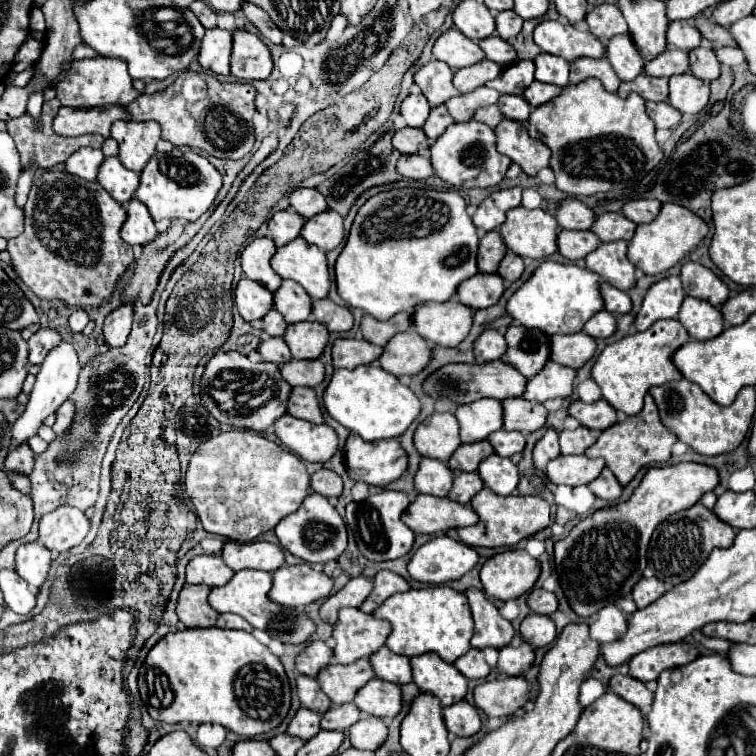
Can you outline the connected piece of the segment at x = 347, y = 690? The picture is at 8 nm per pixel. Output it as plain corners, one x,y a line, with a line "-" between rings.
368,659
356,661
354,665
338,665
332,663
318,675
318,683
324,689
324,693
332,699
334,705
350,703
362,685
366,685
370,679
374,679
376,673

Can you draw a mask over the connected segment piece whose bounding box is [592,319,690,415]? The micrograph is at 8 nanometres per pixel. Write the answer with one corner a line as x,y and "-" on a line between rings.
678,319
656,321
650,331
628,335
612,345
608,345
592,367
592,377
602,389
602,397
616,409
626,415
636,415
644,407
644,395
650,387
662,385
668,381
682,379
682,373
674,367
672,355
678,347
690,341
688,331
680,325

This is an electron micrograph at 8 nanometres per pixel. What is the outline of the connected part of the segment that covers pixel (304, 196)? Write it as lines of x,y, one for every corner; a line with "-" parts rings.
302,187
290,193
290,205
306,219
324,213
328,209
326,197
318,189
302,189

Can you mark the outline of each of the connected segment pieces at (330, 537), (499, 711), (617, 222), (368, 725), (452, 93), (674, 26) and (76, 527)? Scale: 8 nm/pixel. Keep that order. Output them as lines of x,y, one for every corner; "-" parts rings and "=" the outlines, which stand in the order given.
310,493
306,501
302,503
302,509
298,509
298,513
292,513
284,521
280,521
274,531
282,547
288,549
292,555
304,559
306,563
332,561
344,553
346,543
348,543
346,523
338,515
338,511
330,505
330,501
318,493
=
502,677
480,683
474,689
474,701
488,717
504,717
522,709
530,691
526,677
=
604,213
596,219
592,231
600,237
600,241
630,241
636,233
636,223
622,213
=
362,717
358,723
350,727
348,735
350,735
352,747
364,749
364,751
378,751
388,737
388,727
378,717
=
430,61
418,69
414,81
420,85
422,93
430,101
430,107
436,107
458,95
458,89
452,85
452,77
454,73
446,63
=
672,21
668,29
668,47
672,49
694,49
700,47
700,31
688,21
=
64,505
40,519
40,543
54,553
64,553
80,545
88,529
86,515
76,507

